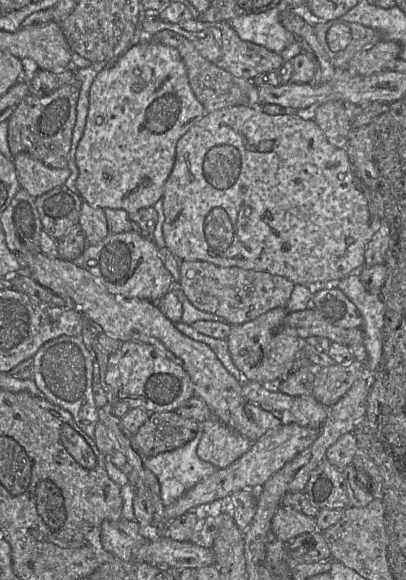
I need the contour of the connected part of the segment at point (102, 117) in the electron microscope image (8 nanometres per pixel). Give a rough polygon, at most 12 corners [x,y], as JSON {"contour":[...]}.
{"contour":[[170,46],[102,70],[77,193],[128,214],[163,195],[206,113]]}

